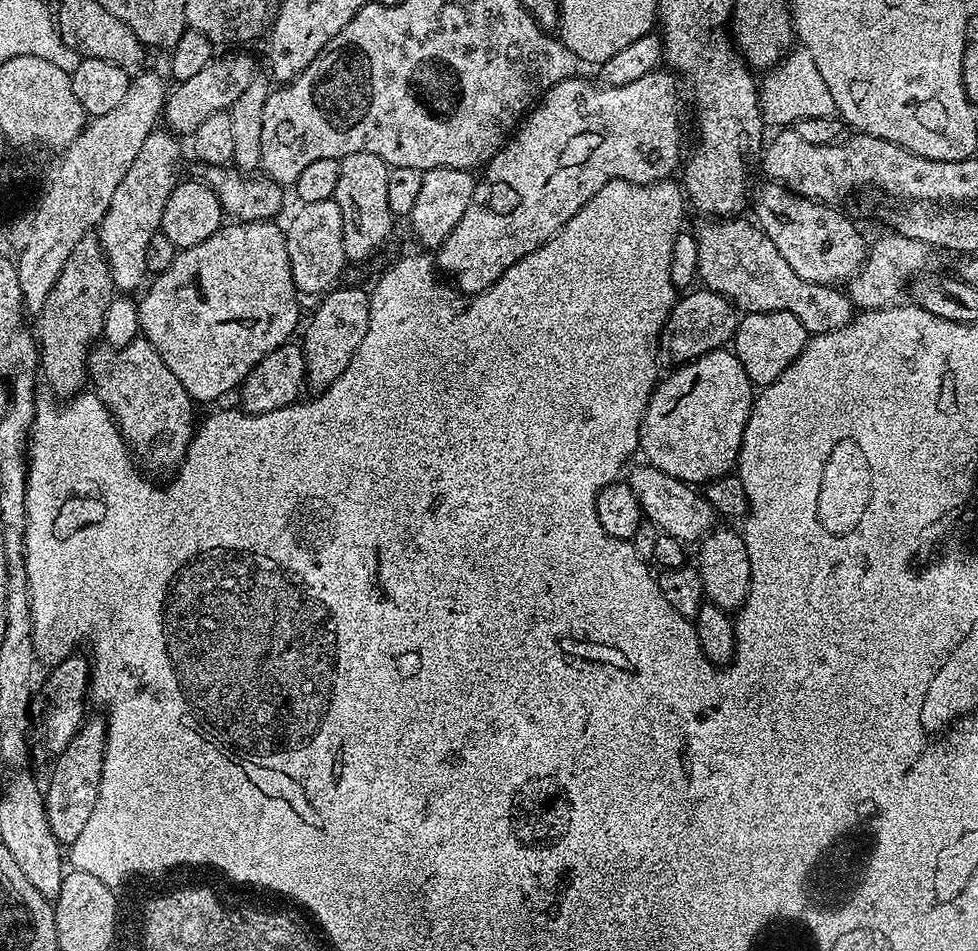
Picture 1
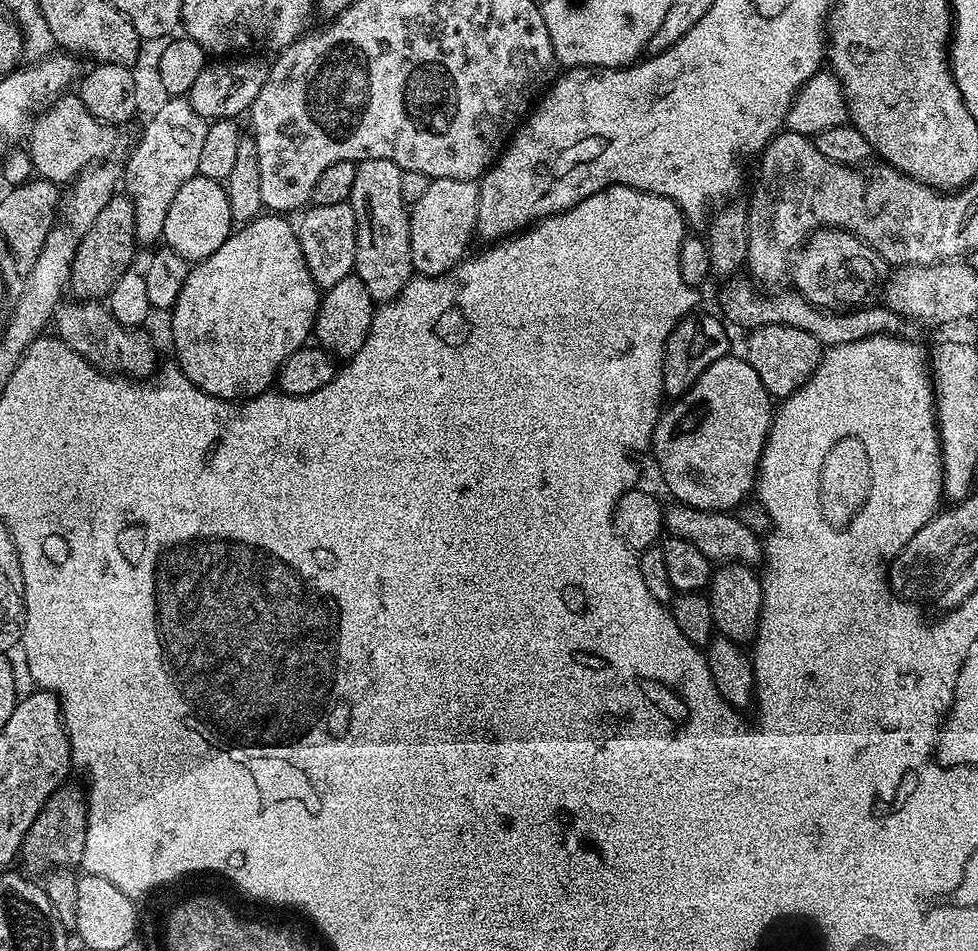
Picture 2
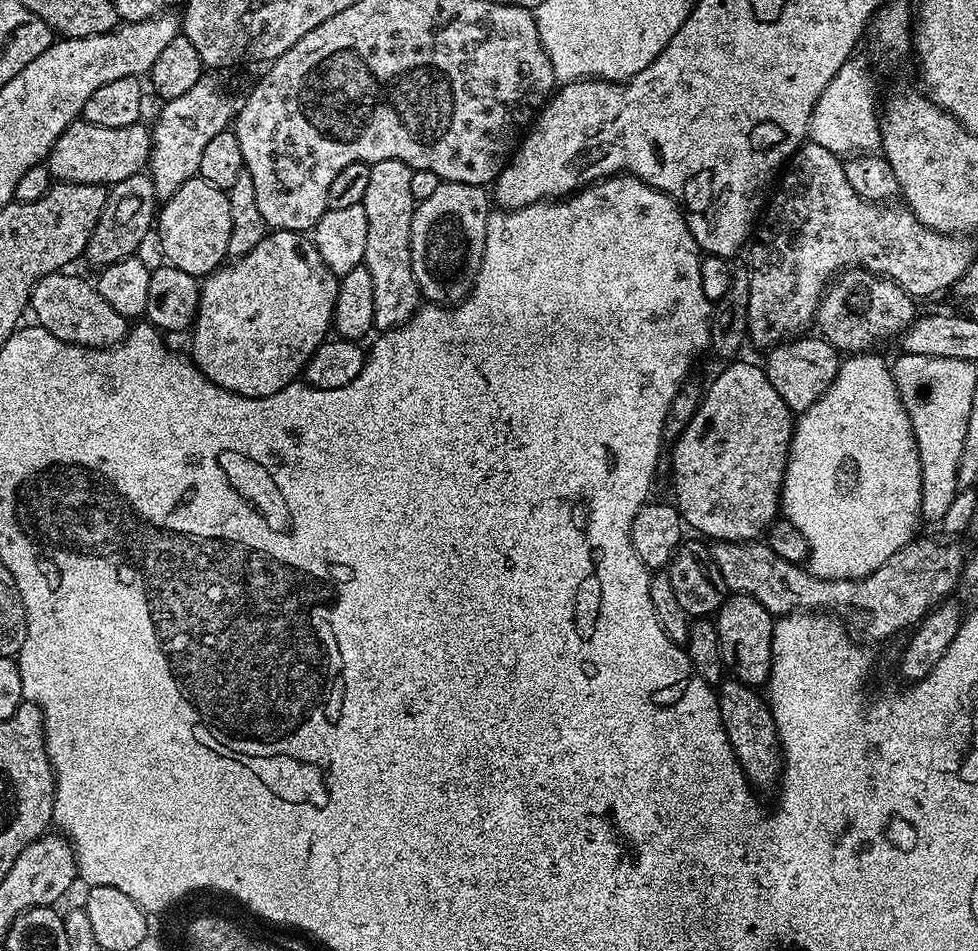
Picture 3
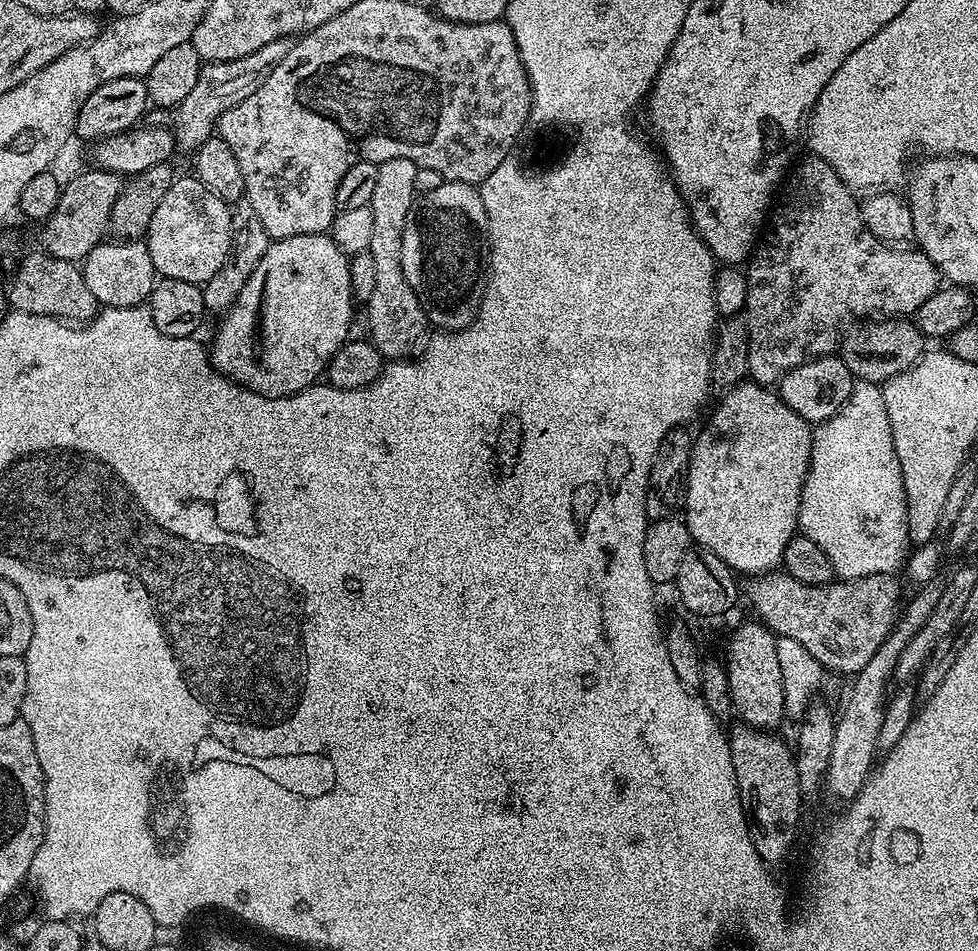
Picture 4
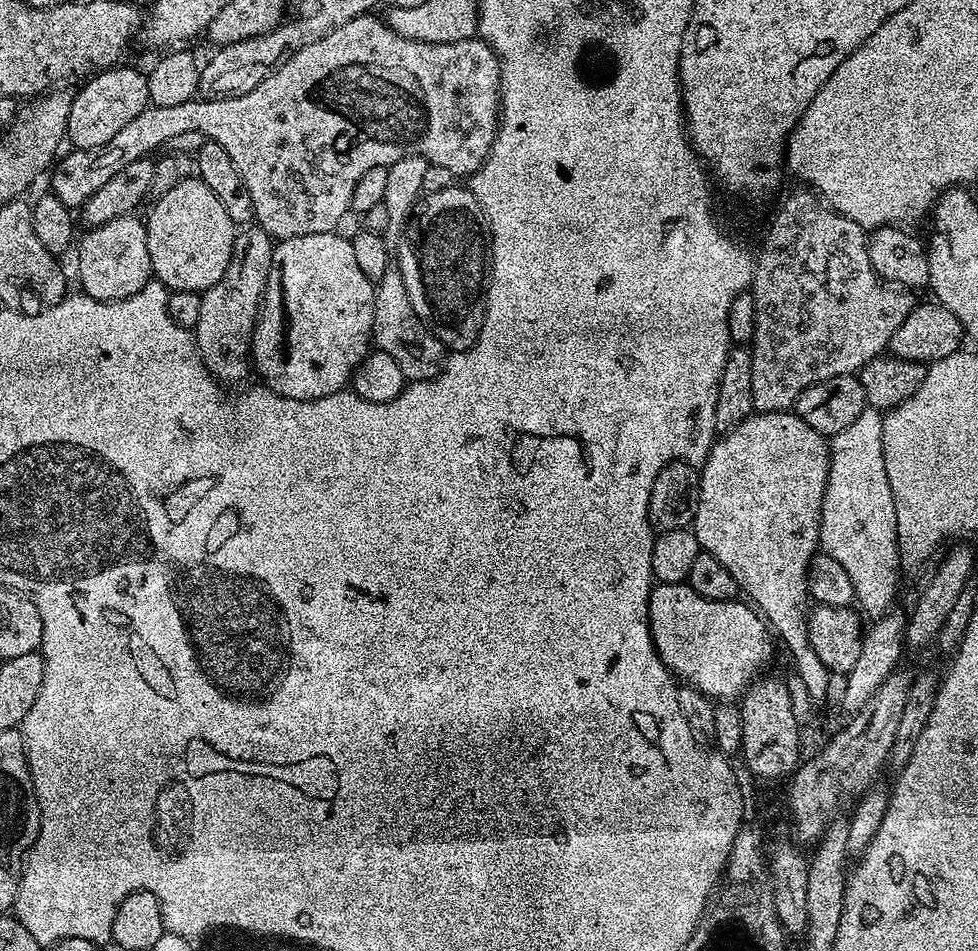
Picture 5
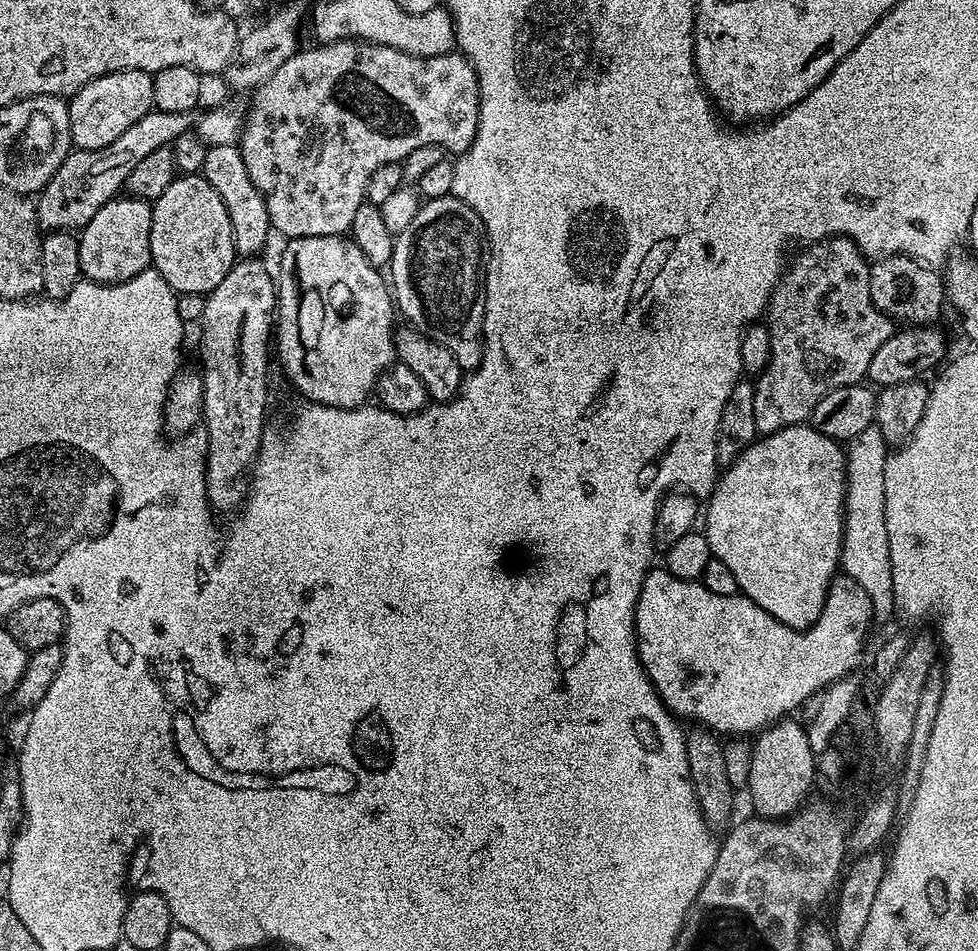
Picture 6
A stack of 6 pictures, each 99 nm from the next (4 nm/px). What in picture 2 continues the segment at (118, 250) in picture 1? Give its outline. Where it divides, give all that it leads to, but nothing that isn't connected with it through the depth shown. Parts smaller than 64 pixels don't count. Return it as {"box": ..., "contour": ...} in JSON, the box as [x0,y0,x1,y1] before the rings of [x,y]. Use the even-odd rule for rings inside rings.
{"box":[122,98,209,245],"contour":[[[168,98],[165,104],[153,114],[136,144],[136,149],[128,156],[128,165],[122,168],[122,180],[128,183],[126,195],[134,206],[134,222],[136,223],[135,237],[141,245],[155,245],[164,235],[164,223],[166,222],[166,210],[170,210],[170,202],[174,202],[174,194],[190,182],[198,174],[198,157],[202,151],[206,130],[209,121],[203,120],[194,110],[194,106],[186,98]]]}

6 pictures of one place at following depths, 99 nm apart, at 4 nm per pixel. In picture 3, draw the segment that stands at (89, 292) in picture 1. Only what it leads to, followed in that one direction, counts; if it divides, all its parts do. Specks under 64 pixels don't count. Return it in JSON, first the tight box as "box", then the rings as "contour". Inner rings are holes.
{"box":[84,170,157,266],"contour":[[[141,170],[111,185],[106,206],[102,206],[102,214],[98,214],[98,226],[94,226],[94,234],[90,234],[90,242],[84,251],[86,260],[95,266],[103,266],[122,262],[128,256],[136,256],[140,243],[153,231],[157,216],[156,184],[147,171]]]}

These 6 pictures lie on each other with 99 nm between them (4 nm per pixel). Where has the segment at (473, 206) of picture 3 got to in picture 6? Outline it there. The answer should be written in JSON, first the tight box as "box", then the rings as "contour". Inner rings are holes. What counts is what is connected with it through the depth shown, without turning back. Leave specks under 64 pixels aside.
{"box":[390,195,486,370],"contour":[[[454,195],[424,200],[420,205],[418,214],[414,214],[414,222],[410,222],[410,226],[406,226],[406,230],[402,230],[395,238],[394,254],[390,265],[390,273],[392,272],[392,276],[390,275],[390,288],[394,293],[394,304],[399,315],[401,312],[408,319],[405,321],[416,331],[426,334],[434,342],[446,346],[446,350],[450,350],[450,354],[454,354],[454,358],[462,370],[477,368],[484,357],[484,272],[482,269],[486,264],[486,233],[482,218],[474,209],[466,206],[466,202],[462,202]]]}

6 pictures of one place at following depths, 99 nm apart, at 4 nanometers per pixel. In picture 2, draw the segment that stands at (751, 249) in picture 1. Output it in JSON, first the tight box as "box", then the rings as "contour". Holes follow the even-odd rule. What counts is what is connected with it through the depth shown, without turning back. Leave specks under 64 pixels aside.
{"box":[720,284,917,348],"contour":[[[738,284],[724,291],[720,296],[721,315],[727,322],[731,322],[751,330],[761,328],[762,325],[784,324],[794,326],[795,329],[805,330],[818,338],[823,347],[829,348],[834,345],[842,345],[846,342],[858,341],[864,337],[876,335],[899,336],[901,338],[915,337],[917,325],[911,319],[899,316],[898,313],[890,311],[886,306],[875,304],[851,309],[849,312],[832,313],[825,309],[814,307],[800,293],[790,290],[790,293],[773,293],[772,298],[755,294],[748,286]]]}

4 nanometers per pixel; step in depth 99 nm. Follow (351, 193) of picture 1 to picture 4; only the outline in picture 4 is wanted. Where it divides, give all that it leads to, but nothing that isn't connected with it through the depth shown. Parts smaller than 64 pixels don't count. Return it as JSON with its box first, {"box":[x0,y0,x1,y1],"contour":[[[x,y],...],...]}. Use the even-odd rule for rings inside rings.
{"box":[366,158,425,362],"contour":[[[390,158],[382,162],[370,205],[374,214],[374,234],[370,238],[368,253],[374,258],[375,285],[374,294],[370,294],[366,302],[368,328],[372,331],[370,339],[373,346],[380,351],[381,356],[392,362],[411,357],[425,339],[424,307],[420,305],[418,294],[410,282],[406,282],[406,274],[402,270],[402,234],[418,196],[414,186],[416,169],[416,164],[410,162],[410,158]]]}

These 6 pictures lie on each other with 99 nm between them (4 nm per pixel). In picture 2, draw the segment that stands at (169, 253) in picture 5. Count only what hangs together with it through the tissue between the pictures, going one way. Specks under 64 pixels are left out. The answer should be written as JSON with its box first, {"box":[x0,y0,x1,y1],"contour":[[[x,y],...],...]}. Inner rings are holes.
{"box":[162,174,234,262],"contour":[[[197,174],[182,186],[182,190],[178,190],[178,194],[174,194],[174,202],[170,202],[170,210],[166,210],[162,240],[182,259],[199,262],[210,258],[210,254],[214,254],[214,250],[218,250],[233,231],[234,221],[223,183]]]}

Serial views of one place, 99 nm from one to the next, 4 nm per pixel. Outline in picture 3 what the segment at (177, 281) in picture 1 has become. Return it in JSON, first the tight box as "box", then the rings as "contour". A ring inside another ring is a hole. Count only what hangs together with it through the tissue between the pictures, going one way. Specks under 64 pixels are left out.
{"box":[190,231,339,398],"contour":[[[269,231],[250,254],[233,259],[212,275],[203,277],[196,322],[190,329],[192,363],[210,378],[210,382],[222,386],[227,392],[250,398],[278,394],[278,390],[293,383],[303,373],[314,350],[329,335],[339,285],[339,279],[328,269],[326,262],[322,262],[322,254],[313,248],[305,233]]]}

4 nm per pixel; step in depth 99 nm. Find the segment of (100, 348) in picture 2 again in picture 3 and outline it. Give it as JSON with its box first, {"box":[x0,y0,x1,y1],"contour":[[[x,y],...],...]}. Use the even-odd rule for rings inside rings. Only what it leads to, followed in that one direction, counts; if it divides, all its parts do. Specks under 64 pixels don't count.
{"box":[30,270,129,348],"contour":[[[61,270],[46,274],[37,282],[30,301],[31,315],[36,315],[35,323],[47,332],[52,332],[67,344],[77,344],[83,348],[107,348],[120,343],[128,334],[129,321],[96,289],[91,279],[71,276],[71,271]]]}

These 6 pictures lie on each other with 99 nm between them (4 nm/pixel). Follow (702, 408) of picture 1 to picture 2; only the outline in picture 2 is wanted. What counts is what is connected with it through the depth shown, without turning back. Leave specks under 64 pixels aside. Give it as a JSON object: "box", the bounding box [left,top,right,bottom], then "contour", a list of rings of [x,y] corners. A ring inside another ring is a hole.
{"box":[651,354,774,513],"contour":[[[735,354],[726,355],[708,366],[685,396],[673,399],[669,403],[672,405],[668,409],[665,407],[659,413],[656,422],[656,429],[652,435],[651,455],[656,455],[656,464],[660,467],[661,474],[664,475],[664,484],[668,487],[669,494],[673,496],[673,501],[685,504],[687,508],[697,508],[703,512],[731,513],[733,510],[739,509],[740,505],[753,495],[758,483],[758,473],[762,464],[764,450],[768,443],[768,431],[772,425],[774,415],[774,400],[768,391],[765,390],[765,386],[762,385],[762,380],[755,373],[754,368],[750,366],[748,360],[745,357],[737,356]]]}

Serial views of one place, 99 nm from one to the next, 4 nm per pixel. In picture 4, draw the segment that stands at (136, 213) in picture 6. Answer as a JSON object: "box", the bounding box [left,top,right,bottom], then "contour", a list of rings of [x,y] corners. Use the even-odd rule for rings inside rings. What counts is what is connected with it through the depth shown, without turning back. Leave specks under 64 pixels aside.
{"box":[82,239,158,308],"contour":[[[109,239],[85,256],[82,271],[90,294],[94,294],[97,305],[106,308],[138,308],[147,301],[152,293],[152,285],[158,277],[154,262],[150,262],[150,250],[143,239],[118,240]],[[109,243],[109,244],[108,244]]]}

